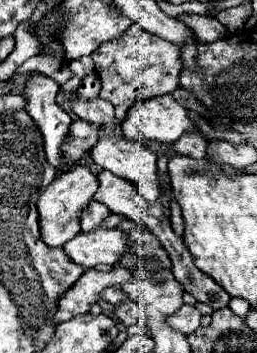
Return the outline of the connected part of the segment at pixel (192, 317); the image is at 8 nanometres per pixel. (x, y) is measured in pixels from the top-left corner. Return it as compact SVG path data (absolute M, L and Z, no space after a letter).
M183 305L179 311L167 317L167 323L175 331L181 331L187 335L199 327L199 319L201 319L201 313L193 305Z

